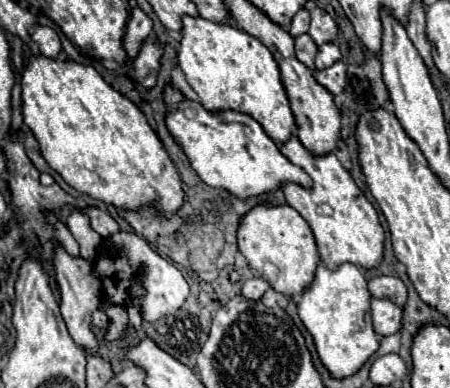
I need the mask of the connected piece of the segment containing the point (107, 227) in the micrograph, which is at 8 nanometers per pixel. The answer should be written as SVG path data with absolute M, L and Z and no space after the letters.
M85 206L85 208L81 208L81 210L89 216L91 228L93 228L97 234L101 234L103 238L107 238L107 236L119 232L119 224L111 218L109 212L99 210L99 208L95 208L95 206Z

